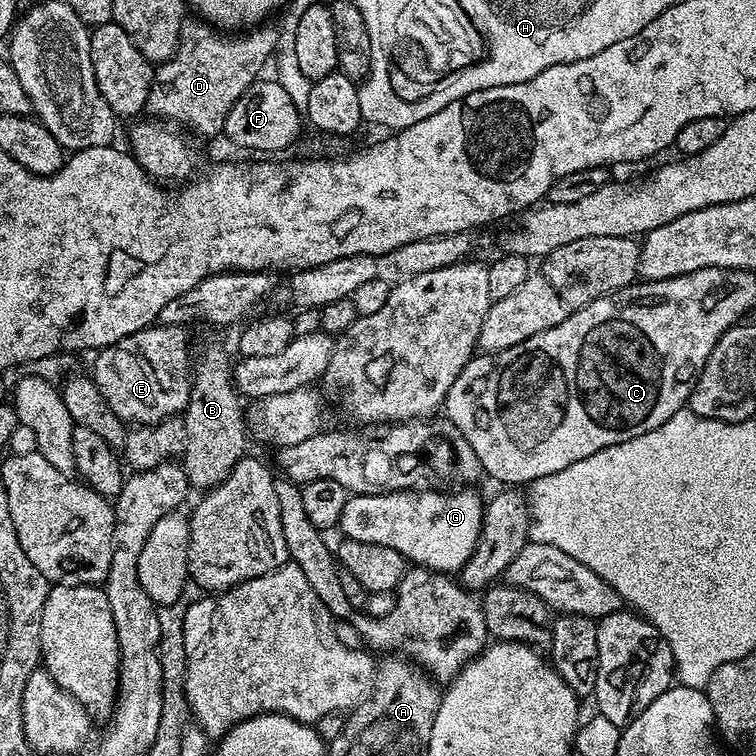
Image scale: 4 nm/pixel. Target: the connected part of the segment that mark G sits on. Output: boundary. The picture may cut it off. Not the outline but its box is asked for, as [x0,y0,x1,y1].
[339,487,485,574]

